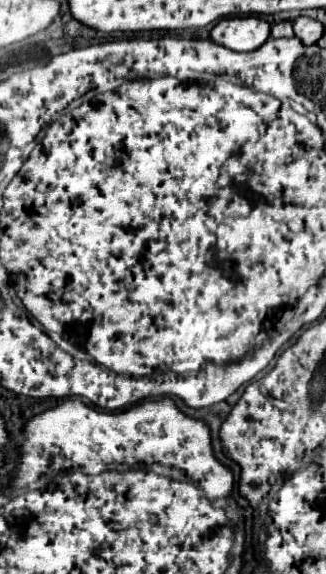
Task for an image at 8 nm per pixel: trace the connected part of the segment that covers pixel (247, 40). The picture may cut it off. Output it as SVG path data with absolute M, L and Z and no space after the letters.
M227 17L211 29L211 41L231 51L255 51L271 33L271 25L259 17Z

